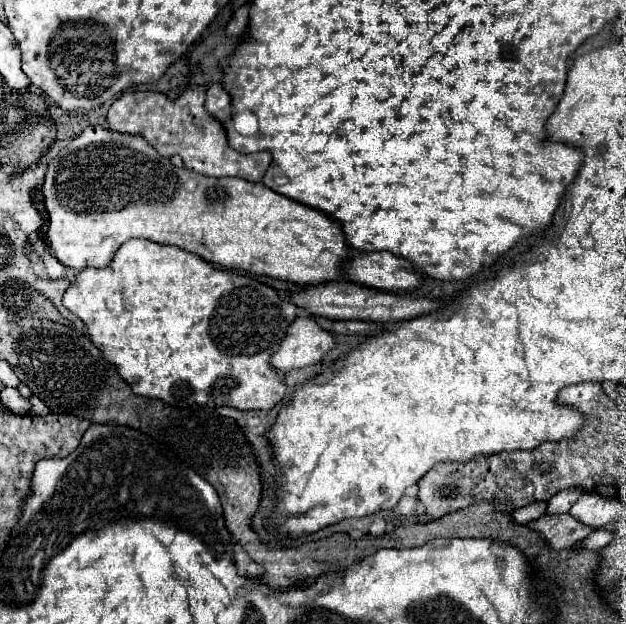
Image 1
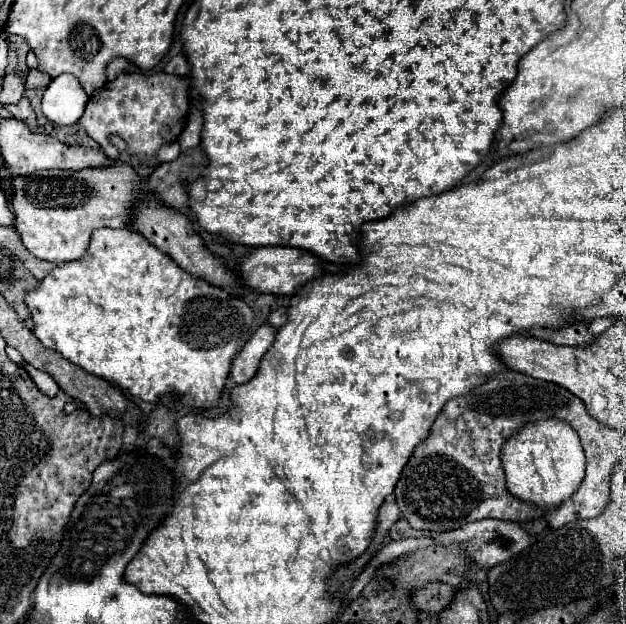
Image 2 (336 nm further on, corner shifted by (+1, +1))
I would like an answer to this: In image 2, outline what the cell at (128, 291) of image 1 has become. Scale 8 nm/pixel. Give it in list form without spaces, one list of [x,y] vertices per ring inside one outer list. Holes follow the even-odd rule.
[[[100,228],[92,234],[92,242],[88,248],[90,258],[82,258],[76,262],[66,262],[56,266],[42,282],[36,290],[28,292],[26,296],[26,304],[32,310],[32,322],[34,322],[34,334],[36,338],[52,350],[58,350],[64,358],[68,358],[70,362],[82,366],[84,370],[88,370],[90,374],[96,374],[104,380],[108,380],[114,386],[120,386],[122,390],[130,392],[134,398],[150,402],[150,404],[162,404],[172,408],[174,412],[182,412],[188,408],[212,408],[220,404],[226,380],[230,378],[230,368],[232,368],[232,360],[238,354],[238,350],[248,342],[248,338],[252,336],[252,326],[254,326],[254,310],[240,298],[226,294],[222,288],[214,288],[204,280],[198,280],[194,276],[190,276],[188,272],[184,272],[168,254],[160,252],[156,246],[152,246],[144,236],[136,234],[136,230],[130,228]]]

